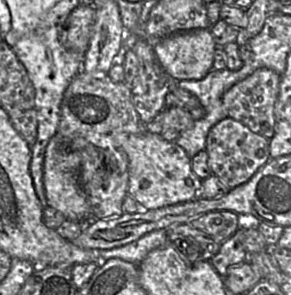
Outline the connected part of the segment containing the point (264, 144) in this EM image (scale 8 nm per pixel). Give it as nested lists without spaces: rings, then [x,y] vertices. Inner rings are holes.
[[[225,118],[208,133],[205,150],[208,153],[208,166],[230,190],[246,183],[270,158],[270,140],[251,131],[247,126]]]

